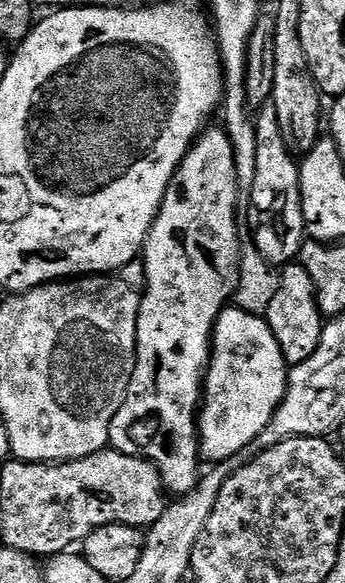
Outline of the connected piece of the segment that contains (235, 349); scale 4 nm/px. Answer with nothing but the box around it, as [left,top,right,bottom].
[198,306,288,465]

